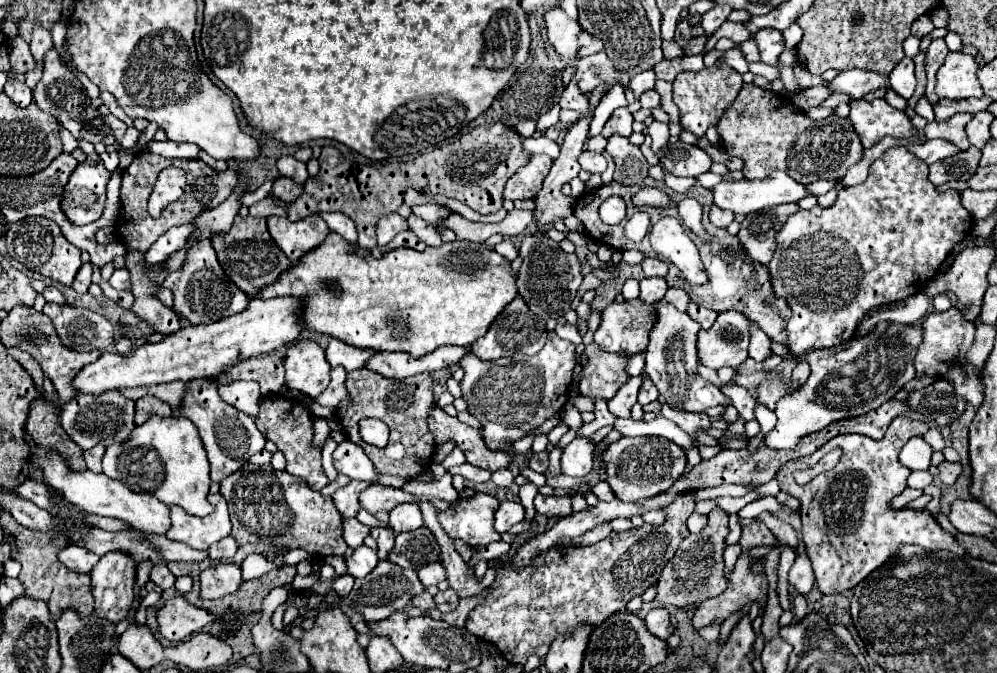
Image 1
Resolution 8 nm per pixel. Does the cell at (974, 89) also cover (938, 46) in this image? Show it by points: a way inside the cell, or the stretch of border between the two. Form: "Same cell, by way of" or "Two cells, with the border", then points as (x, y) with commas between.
Two cells, with the border (939, 99), (935, 91), (937, 73), (940, 69), (940, 66), (942, 66), (942, 64), (944, 64), (944, 62), (946, 61), (947, 55), (951, 52)

